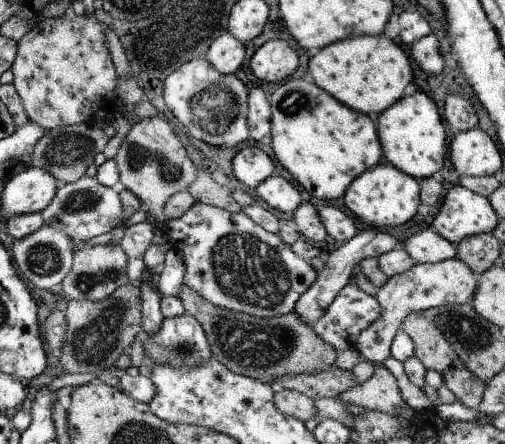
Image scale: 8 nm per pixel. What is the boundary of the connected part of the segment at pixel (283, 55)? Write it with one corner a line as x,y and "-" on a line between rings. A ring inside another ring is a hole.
271,39
252,56
250,70
264,82
280,84
298,68
298,54
285,39

